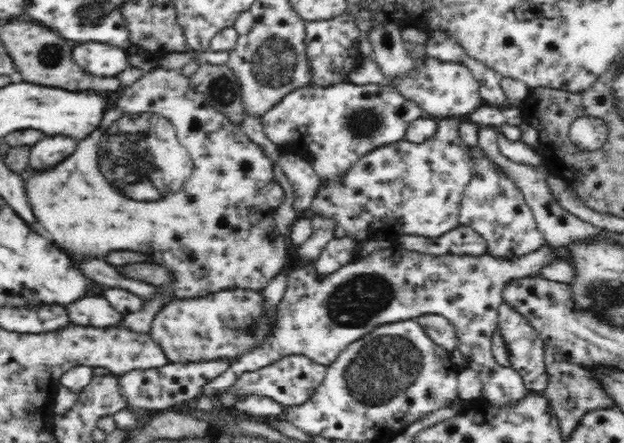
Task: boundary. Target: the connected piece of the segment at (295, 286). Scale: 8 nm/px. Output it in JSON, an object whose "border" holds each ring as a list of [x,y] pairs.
{"border":[[[544,243],[538,250],[532,250],[528,252],[528,254],[524,254],[518,258],[514,259],[506,259],[506,258],[498,258],[496,255],[492,255],[489,253],[474,255],[474,254],[423,254],[421,251],[418,250],[407,250],[402,246],[391,246],[390,247],[390,272],[388,272],[388,258],[384,258],[384,260],[380,260],[380,264],[376,262],[376,260],[372,260],[369,255],[364,256],[356,256],[352,259],[348,264],[344,264],[344,266],[340,266],[338,270],[333,270],[332,272],[326,274],[318,273],[318,269],[316,267],[315,262],[305,262],[301,264],[292,264],[290,267],[289,275],[288,275],[288,286],[286,288],[286,292],[282,297],[282,300],[279,302],[278,306],[276,306],[277,310],[277,326],[273,333],[270,334],[270,337],[262,342],[261,346],[258,346],[256,350],[250,350],[249,353],[244,354],[241,358],[238,358],[238,362],[231,364],[230,368],[228,368],[225,372],[222,372],[220,376],[216,376],[216,378],[212,378],[212,380],[208,380],[206,384],[203,386],[202,390],[199,392],[198,396],[210,396],[213,397],[219,391],[221,391],[224,387],[230,386],[243,372],[246,371],[253,371],[277,360],[280,360],[280,357],[285,357],[291,354],[303,354],[311,358],[312,360],[328,366],[331,362],[336,360],[336,357],[344,350],[351,342],[358,340],[359,338],[364,337],[366,334],[369,334],[374,328],[382,324],[387,324],[390,322],[398,322],[398,320],[407,320],[407,319],[417,319],[418,317],[424,316],[425,314],[441,314],[442,316],[449,318],[450,323],[454,324],[456,328],[460,346],[457,349],[461,352],[461,354],[466,358],[467,366],[472,367],[480,377],[482,381],[482,392],[481,396],[486,399],[490,406],[495,406],[496,408],[502,408],[502,406],[514,406],[516,402],[520,402],[523,400],[525,396],[528,396],[530,391],[527,390],[525,382],[523,381],[522,375],[519,372],[513,370],[513,368],[502,366],[495,361],[491,344],[492,339],[491,337],[494,336],[494,330],[499,326],[499,314],[498,314],[498,305],[503,301],[502,293],[504,292],[505,286],[514,279],[522,279],[524,277],[542,277],[542,270],[545,269],[546,266],[549,266],[551,263],[555,261],[559,261],[563,258],[563,248],[553,247],[552,245],[548,245],[548,243]]]}

